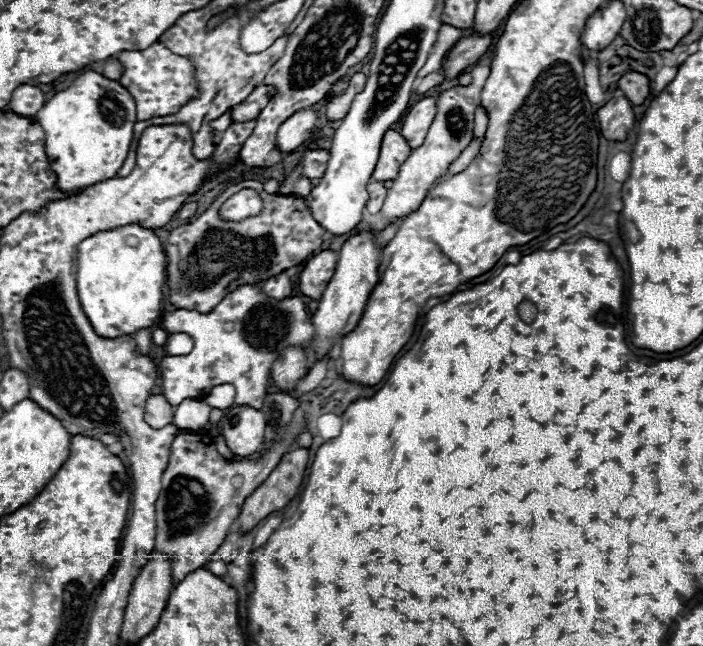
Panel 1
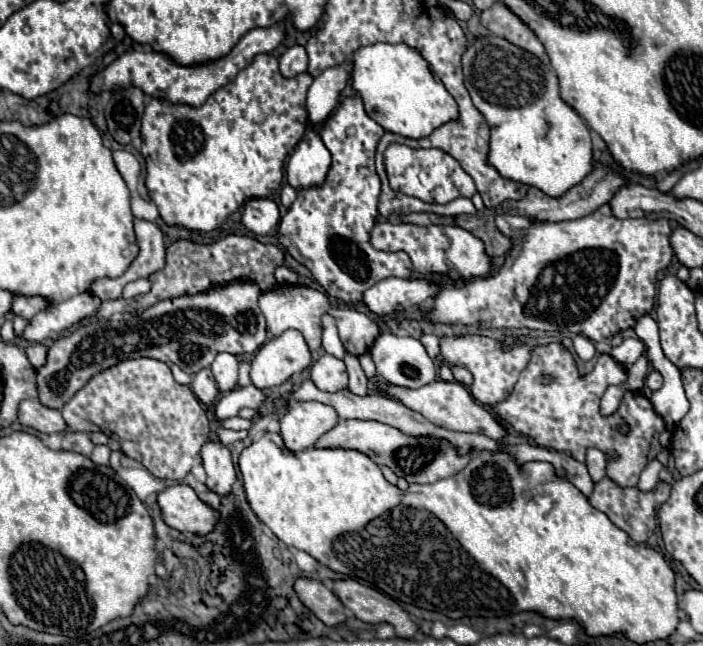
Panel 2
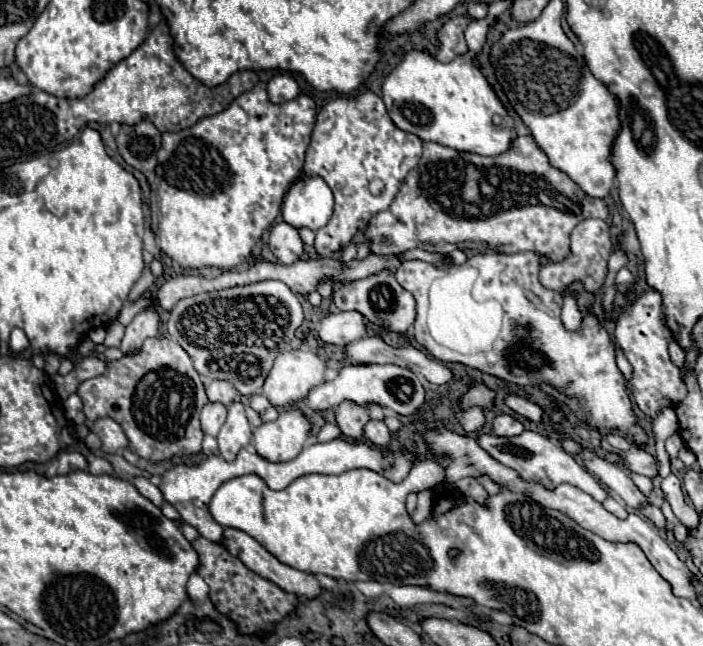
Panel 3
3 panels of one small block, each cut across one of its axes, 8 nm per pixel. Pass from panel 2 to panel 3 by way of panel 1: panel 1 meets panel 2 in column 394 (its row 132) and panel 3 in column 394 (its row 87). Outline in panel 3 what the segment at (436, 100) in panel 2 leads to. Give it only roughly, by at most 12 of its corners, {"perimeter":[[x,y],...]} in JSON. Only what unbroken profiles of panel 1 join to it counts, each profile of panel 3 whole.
{"perimeter":[[488,20],[448,64],[416,50],[382,84],[398,128],[480,156],[518,136],[472,64]]}

